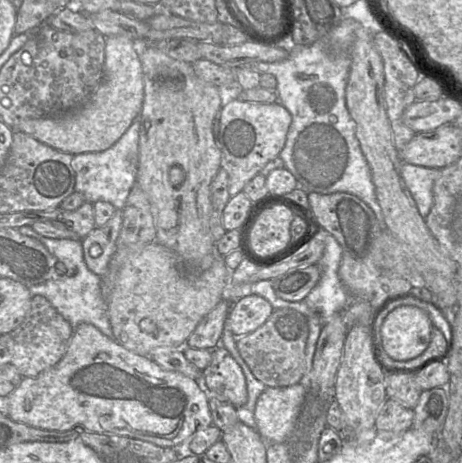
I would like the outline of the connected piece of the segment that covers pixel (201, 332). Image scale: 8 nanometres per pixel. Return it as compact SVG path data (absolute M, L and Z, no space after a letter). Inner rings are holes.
M221 300L196 326L185 346L213 350L220 345L225 320L232 304Z

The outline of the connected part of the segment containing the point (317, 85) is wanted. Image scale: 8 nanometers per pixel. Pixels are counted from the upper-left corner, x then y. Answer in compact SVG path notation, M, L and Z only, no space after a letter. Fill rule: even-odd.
M342 18L334 28L313 44L292 46L289 56L284 60L245 64L244 67L255 69L260 74L272 74L277 79L278 102L285 106L292 115L286 143L279 156L283 159L285 168L294 175L297 188L304 190L307 194L311 192L321 194L351 193L363 200L372 209L380 225L387 229L376 196L370 166L356 137L356 123L346 105L346 85L352 62L352 45L355 41L355 21L351 18Z

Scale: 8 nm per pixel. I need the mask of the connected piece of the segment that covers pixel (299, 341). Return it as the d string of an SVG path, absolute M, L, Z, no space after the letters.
M291 308L273 310L267 321L254 332L236 340L238 352L253 376L266 387L288 387L305 375L305 347L308 337L306 318Z

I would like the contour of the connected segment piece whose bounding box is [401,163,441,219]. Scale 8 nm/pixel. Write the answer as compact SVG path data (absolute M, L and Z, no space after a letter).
M402 163L401 175L416 202L422 218L426 218L433 205L433 187L441 169Z

